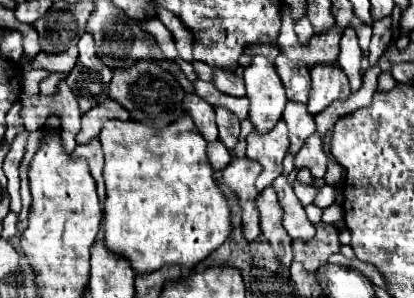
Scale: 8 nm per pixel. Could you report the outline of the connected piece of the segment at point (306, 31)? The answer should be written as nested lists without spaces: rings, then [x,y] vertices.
[[[302,19],[300,23],[296,23],[294,31],[296,31],[296,35],[298,35],[298,41],[300,41],[300,43],[306,43],[306,37],[314,35],[314,29],[310,27],[310,21],[308,21],[308,19]]]

